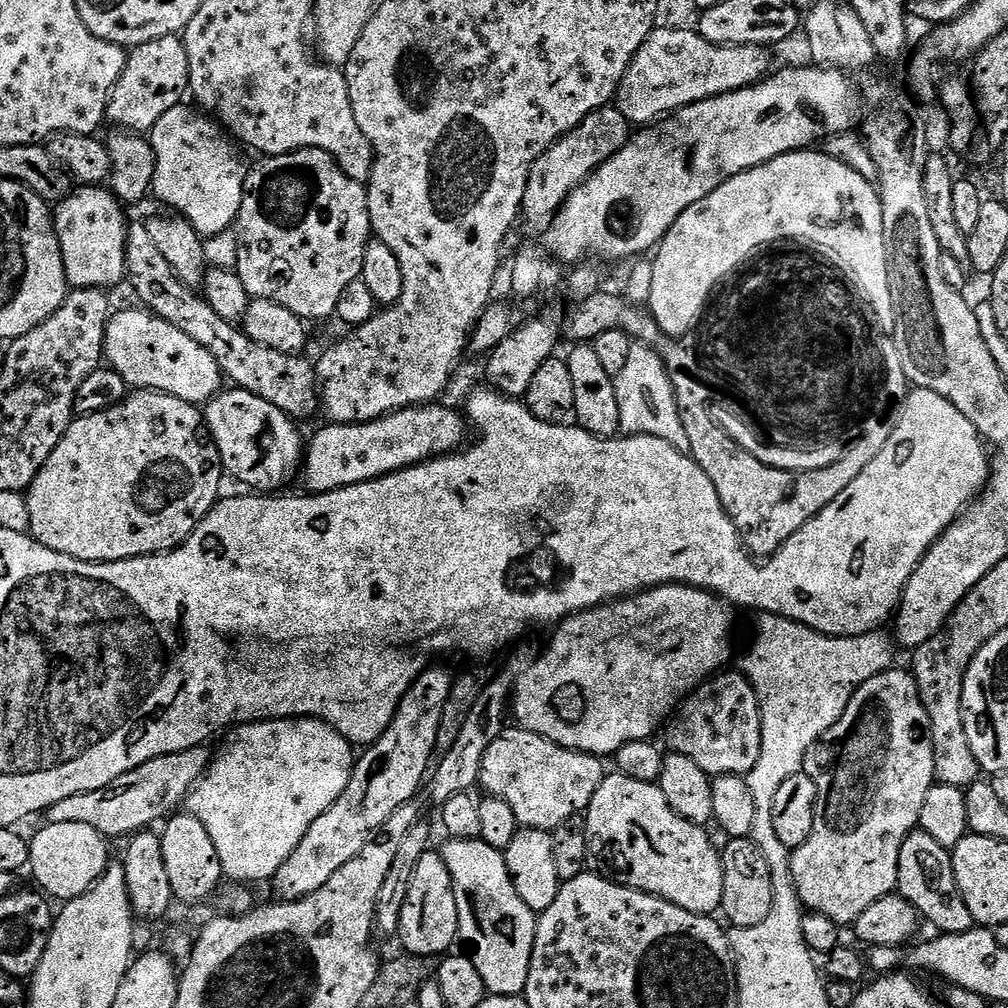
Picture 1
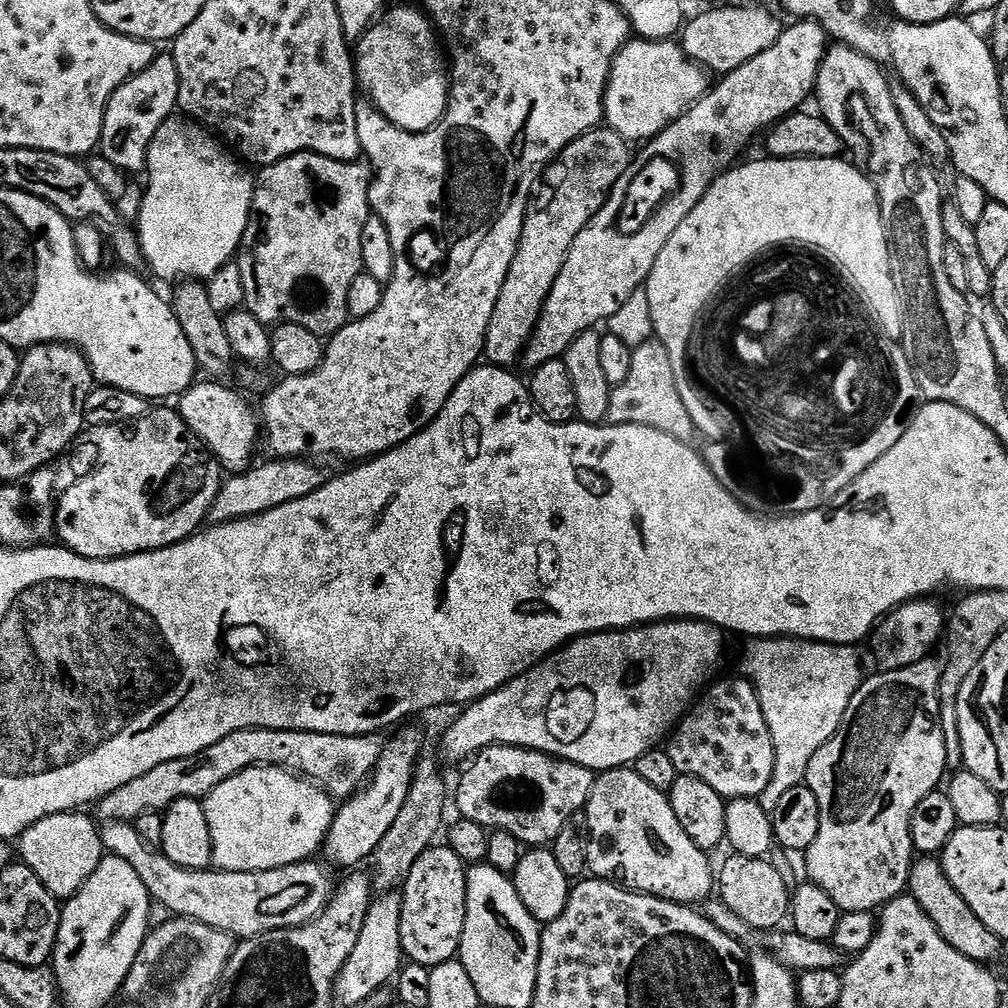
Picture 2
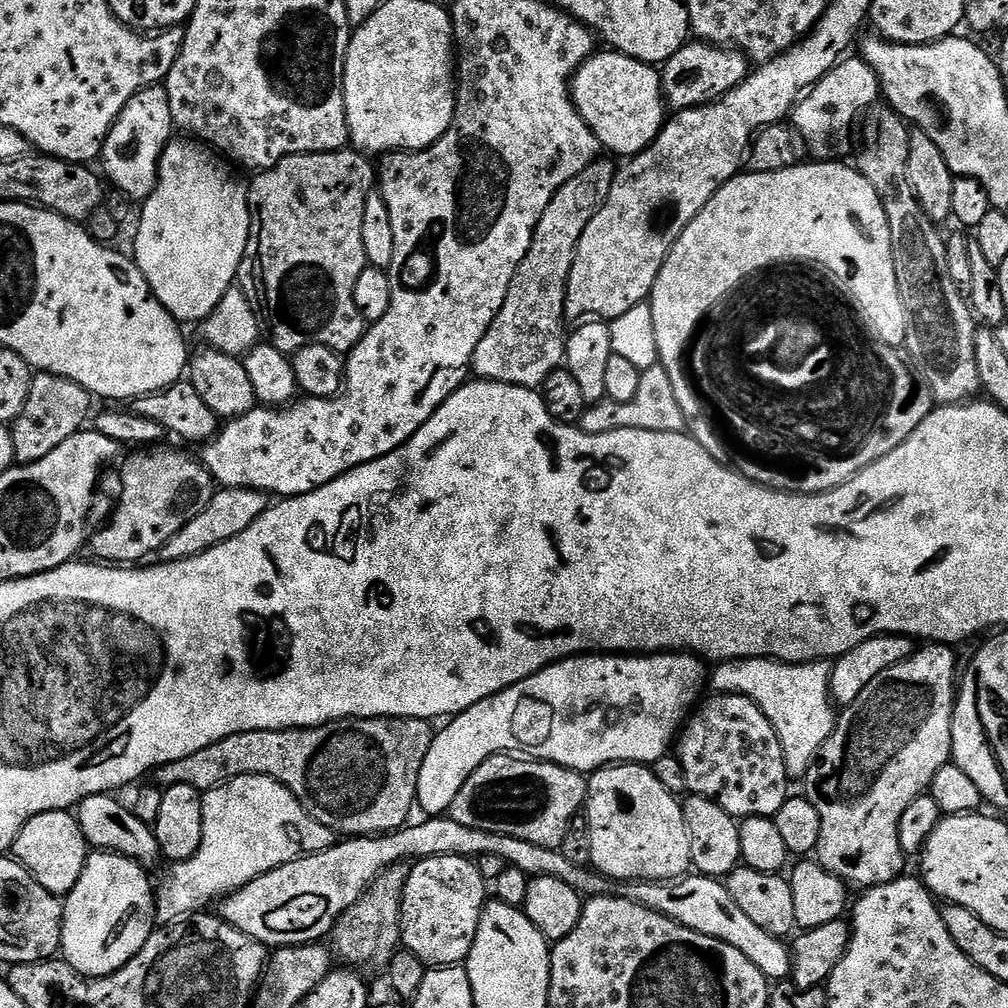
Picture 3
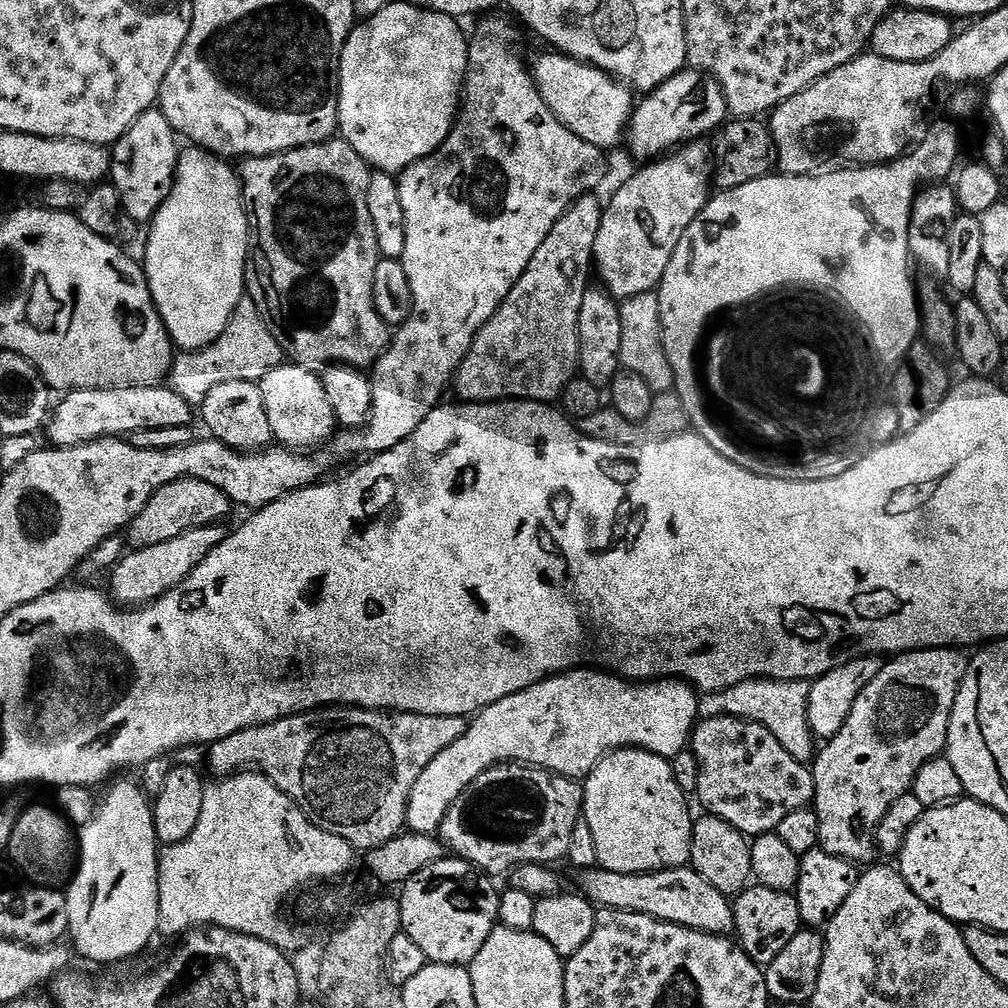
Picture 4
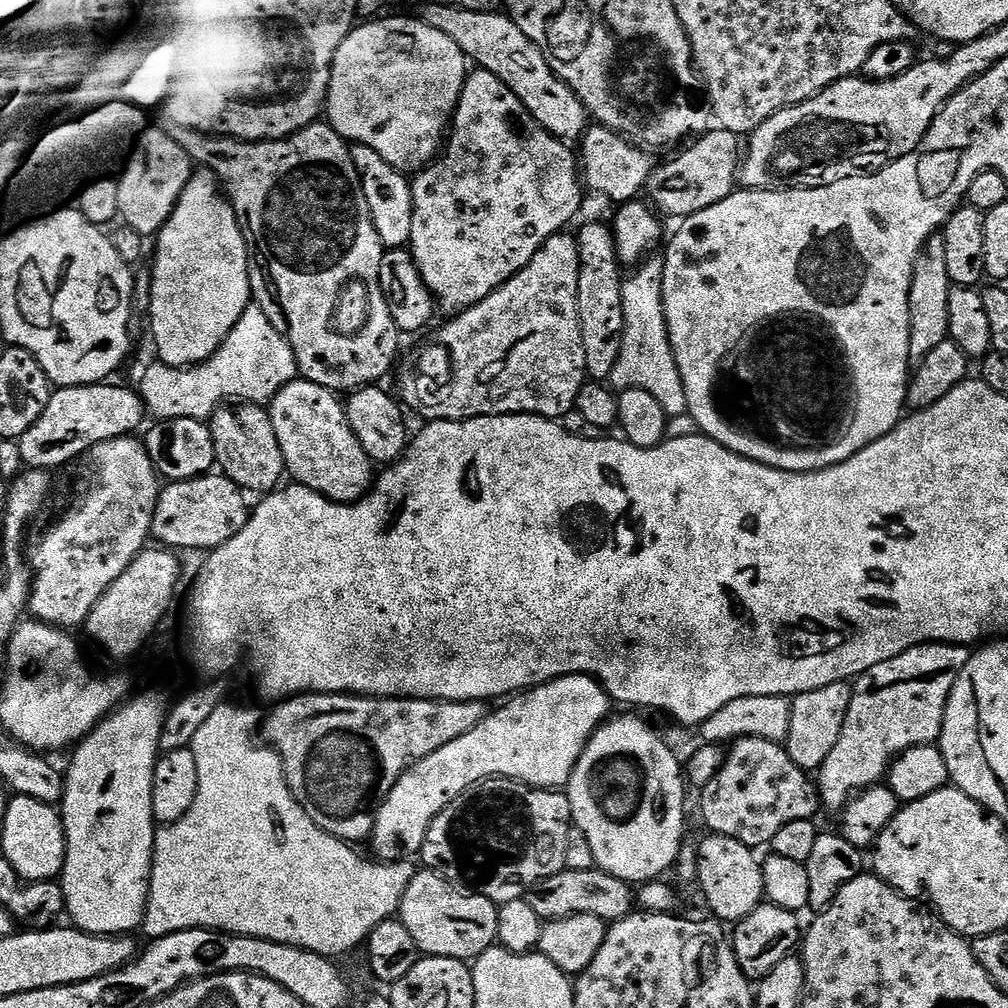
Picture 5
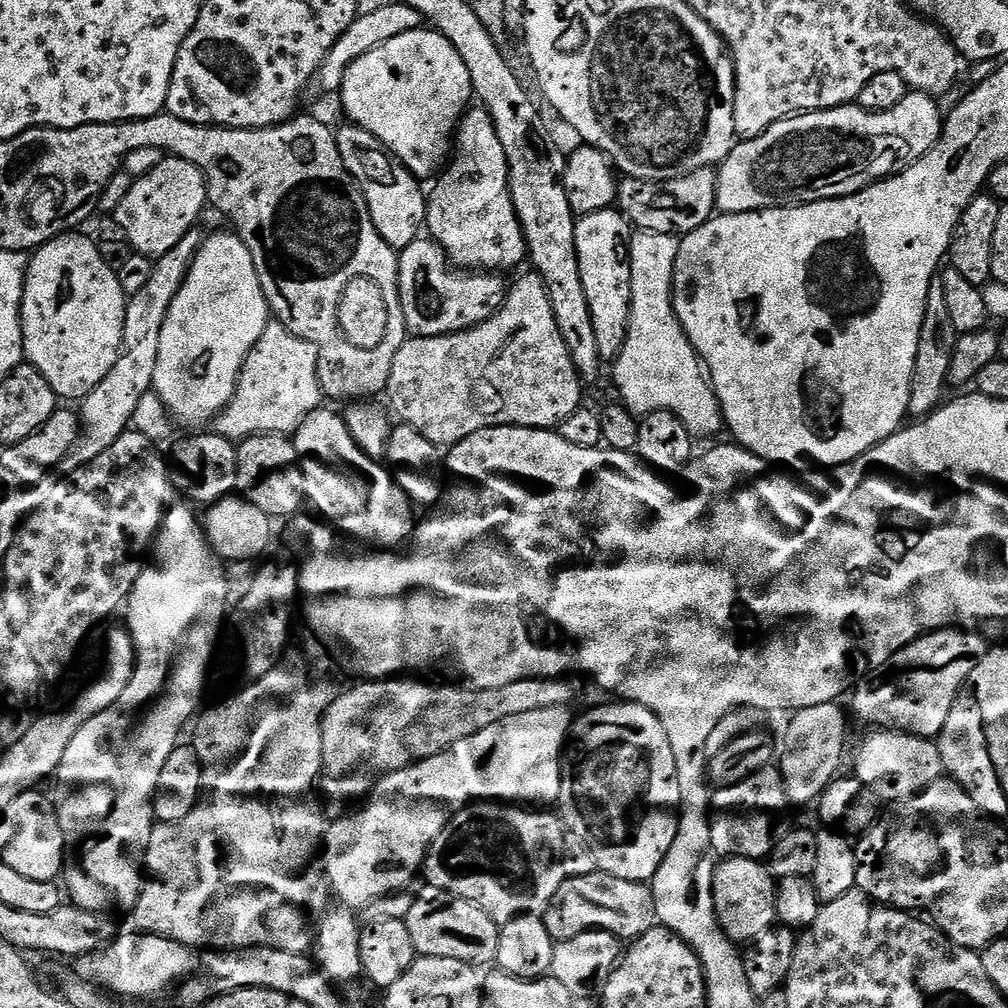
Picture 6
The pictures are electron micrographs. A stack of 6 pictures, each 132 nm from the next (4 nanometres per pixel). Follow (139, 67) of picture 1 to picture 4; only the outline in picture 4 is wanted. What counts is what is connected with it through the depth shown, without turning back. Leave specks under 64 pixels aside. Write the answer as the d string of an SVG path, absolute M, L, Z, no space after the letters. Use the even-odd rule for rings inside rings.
M144 112L132 123L126 135L116 141L111 149L112 170L110 182L120 195L123 215L132 220L151 221L162 202L170 194L172 180L176 177L176 160L181 149L176 148L178 137L163 112Z

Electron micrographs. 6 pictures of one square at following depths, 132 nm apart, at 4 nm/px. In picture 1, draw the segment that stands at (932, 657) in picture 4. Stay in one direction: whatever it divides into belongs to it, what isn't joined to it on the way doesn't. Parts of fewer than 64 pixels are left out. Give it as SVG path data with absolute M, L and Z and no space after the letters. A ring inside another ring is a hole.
M893 666L888 671L867 680L850 698L842 718L825 736L820 737L804 759L803 772L814 778L814 786L818 786L818 802L814 814L814 830L810 838L798 849L792 852L792 869L794 870L794 886L798 886L796 897L808 912L816 912L841 926L855 925L857 918L882 898L893 895L897 891L898 882L898 854L902 850L902 842L912 832L917 831L922 814L922 802L926 802L926 794L931 790L935 781L934 774L934 746L930 734L930 714L926 714L926 706L922 706L922 698L918 694L918 682L911 671L904 672L899 666Z

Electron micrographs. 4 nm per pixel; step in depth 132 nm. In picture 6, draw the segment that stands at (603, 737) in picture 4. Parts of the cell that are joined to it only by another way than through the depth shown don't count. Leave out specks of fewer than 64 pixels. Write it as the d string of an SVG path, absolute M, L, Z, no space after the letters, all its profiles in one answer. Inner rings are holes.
M565 705L550 706L540 710L530 710L530 714L514 714L514 718L506 718L502 722L494 722L494 726L486 726L486 730L478 730L478 734L470 734L470 738L462 738L462 742L454 742L454 746L450 746L442 754L434 754L425 760L417 760L415 764L406 766L397 772L388 772L385 776L381 776L376 782L376 787L372 789L370 795L363 801L362 806L353 816L344 816L341 820L336 820L327 825L326 831L322 837L322 860L324 856L324 864L322 863L322 872L326 877L327 883L330 885L331 895L336 900L337 908L329 907L328 913L324 916L324 921L317 927L314 932L314 959L319 964L320 969L327 974L328 979L337 985L343 986L351 980L361 979L362 969L360 966L360 930L361 921L356 921L356 912L367 909L378 900L385 899L392 895L393 892L399 892L407 889L412 881L417 879L418 869L423 865L428 848L434 842L434 838L438 838L438 834L442 834L442 830L448 825L448 819L456 815L461 808L473 802L523 802L528 806L548 806L551 802L559 801L560 787L564 781L562 775L562 757L566 752L566 745L570 740L570 729L574 723L573 713L568 713L569 709Z

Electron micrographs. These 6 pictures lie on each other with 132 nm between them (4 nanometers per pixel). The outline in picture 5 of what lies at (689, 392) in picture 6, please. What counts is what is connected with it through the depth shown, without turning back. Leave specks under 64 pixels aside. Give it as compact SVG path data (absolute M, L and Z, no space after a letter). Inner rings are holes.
M660 258L645 259L633 272L636 273L633 276L629 275L622 286L622 310L626 335L620 351L620 364L624 367L626 364L632 365L629 368L619 369L619 387L646 390L654 394L658 402L662 402L669 418L680 416L688 411L688 398L676 361L676 351L672 349L668 337L668 323L664 313L664 295L662 294L664 261Z

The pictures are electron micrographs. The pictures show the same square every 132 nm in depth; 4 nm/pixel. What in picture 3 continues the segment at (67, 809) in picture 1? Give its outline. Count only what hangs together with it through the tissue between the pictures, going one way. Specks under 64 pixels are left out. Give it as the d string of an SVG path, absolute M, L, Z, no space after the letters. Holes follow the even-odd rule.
M384 716L381 720L334 720L317 728L239 732L222 742L214 742L214 746L206 746L206 750L198 750L198 754L190 754L190 758L178 758L178 762L162 765L155 769L154 780L164 788L194 786L194 790L203 794L239 776L274 778L291 790L308 815L322 822L333 834L344 838L387 834L405 827L412 808L414 812L417 807L418 774L422 774L422 762L426 762L426 754L430 754L432 727L426 720Z

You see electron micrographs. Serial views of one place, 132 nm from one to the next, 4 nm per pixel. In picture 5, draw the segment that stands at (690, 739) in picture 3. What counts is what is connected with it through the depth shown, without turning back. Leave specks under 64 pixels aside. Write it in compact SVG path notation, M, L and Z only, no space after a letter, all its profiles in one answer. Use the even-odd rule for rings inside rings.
M743 736L741 740L732 741L724 757L724 765L704 788L699 789L700 816L708 827L709 833L734 838L747 848L760 850L760 847L771 845L774 834L786 826L786 822L811 820L822 812L820 790L815 779L812 780L805 769L800 768L790 758L784 744L775 744L766 738Z

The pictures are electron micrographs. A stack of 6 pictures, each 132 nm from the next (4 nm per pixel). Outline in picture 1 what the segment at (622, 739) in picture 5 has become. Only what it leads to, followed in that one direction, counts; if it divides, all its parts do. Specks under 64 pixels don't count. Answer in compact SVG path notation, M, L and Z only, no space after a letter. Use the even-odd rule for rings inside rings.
M619 774L605 775L598 790L594 790L594 798L586 813L586 823L588 836L608 836L610 845L620 847L620 852L628 863L628 872L632 875L631 887L649 892L674 906L682 906L682 910L690 910L699 916L720 912L724 877L720 861L721 849L712 845L707 827L682 818L672 809L670 802L666 802L666 794L662 794L659 783L638 782Z

